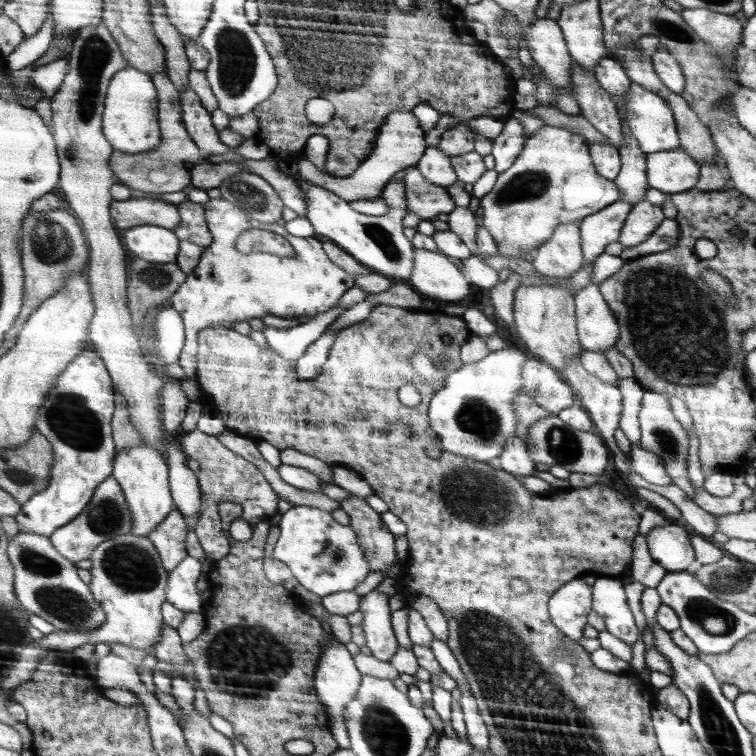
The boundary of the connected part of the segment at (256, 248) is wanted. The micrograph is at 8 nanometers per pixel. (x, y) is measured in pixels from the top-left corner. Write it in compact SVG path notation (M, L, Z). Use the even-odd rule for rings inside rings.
M247 230L238 238L236 245L242 254L269 253L278 257L296 257L291 244L281 234L267 230Z

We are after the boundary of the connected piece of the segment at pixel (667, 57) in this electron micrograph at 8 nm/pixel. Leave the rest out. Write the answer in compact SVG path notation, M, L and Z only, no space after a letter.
M662 46L651 56L655 73L662 85L679 95L685 89L686 78L682 66L667 48Z

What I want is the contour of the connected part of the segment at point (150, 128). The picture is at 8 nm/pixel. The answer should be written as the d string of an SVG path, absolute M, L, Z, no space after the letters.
M130 66L118 72L109 82L102 118L105 138L112 144L113 151L136 154L156 149L161 142L161 128L158 126L159 110L157 87L151 75Z

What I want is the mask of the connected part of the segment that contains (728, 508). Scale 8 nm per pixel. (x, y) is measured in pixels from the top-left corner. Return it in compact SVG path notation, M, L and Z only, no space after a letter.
M743 474L734 475L733 483L735 491L730 494L730 496L719 497L706 492L703 486L697 488L696 485L691 482L691 485L693 486L693 501L702 508L702 510L710 512L714 515L735 513L741 509L740 505L744 499L751 497L753 489L746 486Z

